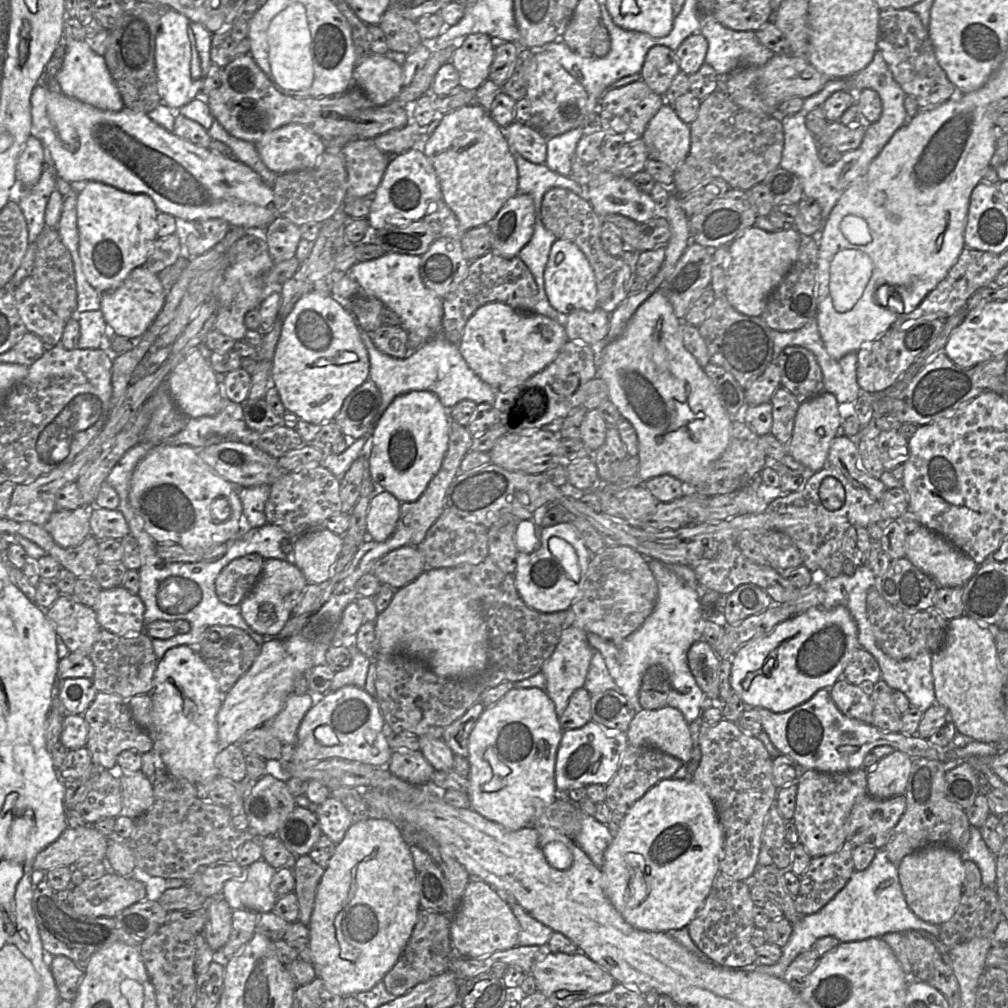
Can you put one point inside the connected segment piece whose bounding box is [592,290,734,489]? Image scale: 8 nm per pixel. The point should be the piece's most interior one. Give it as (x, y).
(658, 386)

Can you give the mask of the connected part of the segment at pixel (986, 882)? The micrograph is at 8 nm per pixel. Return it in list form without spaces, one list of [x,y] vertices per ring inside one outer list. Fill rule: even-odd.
[[[970,825],[970,840],[961,853],[963,861],[974,862],[981,873],[982,885],[996,888],[996,856],[988,849],[979,829]]]

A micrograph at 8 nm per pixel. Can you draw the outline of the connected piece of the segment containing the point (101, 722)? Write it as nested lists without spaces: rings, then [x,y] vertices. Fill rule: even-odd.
[[[98,692],[83,716],[88,724],[86,748],[91,754],[94,767],[98,769],[117,772],[118,756],[129,749],[136,749],[141,754],[154,751],[154,740],[151,734],[135,721],[128,701],[118,694]]]

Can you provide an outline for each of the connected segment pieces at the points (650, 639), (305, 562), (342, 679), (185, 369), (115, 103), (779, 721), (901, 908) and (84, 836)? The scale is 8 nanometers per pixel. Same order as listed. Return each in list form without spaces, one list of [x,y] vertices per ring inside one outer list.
[[[645,558],[658,586],[656,605],[643,624],[619,644],[608,641],[595,633],[588,632],[589,645],[603,656],[606,667],[620,688],[620,692],[634,705],[643,710],[638,696],[645,671],[652,665],[662,666],[668,673],[671,689],[667,706],[678,709],[686,722],[691,724],[702,714],[705,693],[697,685],[688,666],[689,648],[702,637],[702,606],[700,590],[686,586],[666,564]]]
[[[326,528],[308,531],[295,538],[295,565],[308,584],[324,584],[333,576],[342,547],[342,537]]]
[[[356,634],[353,638],[343,639],[343,644],[340,646],[345,646],[349,649],[352,660],[346,669],[335,673],[328,692],[336,691],[348,685],[356,686],[362,689],[365,687],[369,666],[372,660],[365,656],[357,648],[355,638]]]
[[[193,349],[172,371],[168,377],[170,394],[179,410],[188,418],[214,416],[222,408],[222,396],[209,358],[201,351]]]
[[[63,36],[66,44],[61,69],[55,75],[62,93],[101,110],[119,111],[124,108],[123,100],[108,71],[103,56],[96,54],[84,40]]]
[[[820,689],[811,699],[783,713],[757,709],[763,731],[775,748],[804,767],[823,773],[846,773],[861,768],[863,760],[877,746],[891,746],[914,758],[926,758],[942,763],[948,761],[946,749],[932,745],[917,735],[884,732],[871,724],[843,715],[831,699],[829,689]]]
[[[879,849],[871,864],[865,870],[855,870],[846,886],[826,906],[792,924],[792,934],[781,948],[782,955],[776,964],[768,966],[753,963],[738,969],[783,978],[795,958],[813,948],[814,943],[822,937],[834,936],[841,942],[851,942],[909,930],[923,930],[938,938],[940,925],[923,921],[910,910],[899,881],[898,866],[888,859],[884,849]]]
[[[93,825],[79,828],[68,827],[53,843],[41,850],[35,857],[34,870],[49,871],[78,862],[106,861],[109,837]]]

